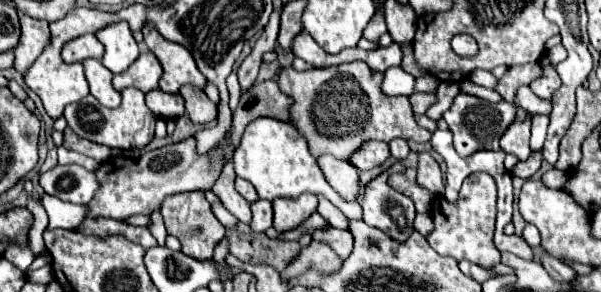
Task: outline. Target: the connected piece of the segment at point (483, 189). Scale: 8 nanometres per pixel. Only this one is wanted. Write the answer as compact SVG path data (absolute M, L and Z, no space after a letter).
M475 172L465 178L459 202L451 204L443 198L435 200L433 220L435 230L429 234L429 246L439 252L441 256L451 256L455 260L469 260L483 268L491 268L499 264L499 252L493 244L493 230L495 230L495 212L497 212L497 188L493 178L485 172Z

